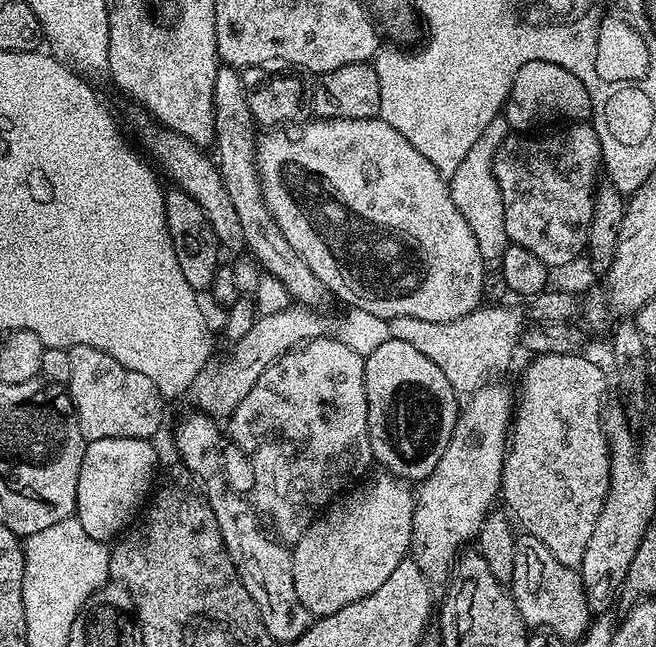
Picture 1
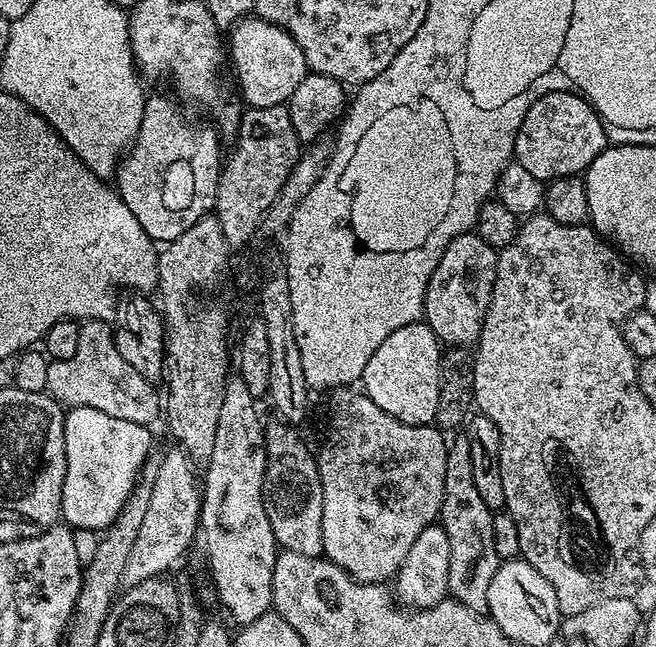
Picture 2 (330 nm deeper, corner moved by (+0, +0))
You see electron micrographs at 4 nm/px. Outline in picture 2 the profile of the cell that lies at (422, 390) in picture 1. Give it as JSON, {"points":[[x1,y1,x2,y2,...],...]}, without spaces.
{"points":[[427,322,394,330,366,362,362,390,386,414,407,424,432,424,440,401,440,358,442,345]]}

